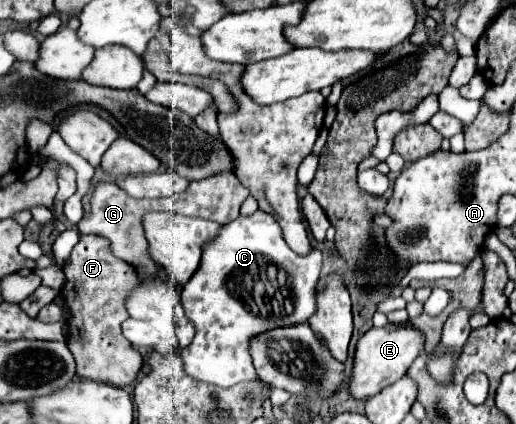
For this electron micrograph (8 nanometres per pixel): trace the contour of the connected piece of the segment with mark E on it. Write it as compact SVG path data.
M386 324L384 328L370 328L356 346L350 394L358 400L372 398L382 388L400 380L412 362L424 352L424 334L408 324Z

